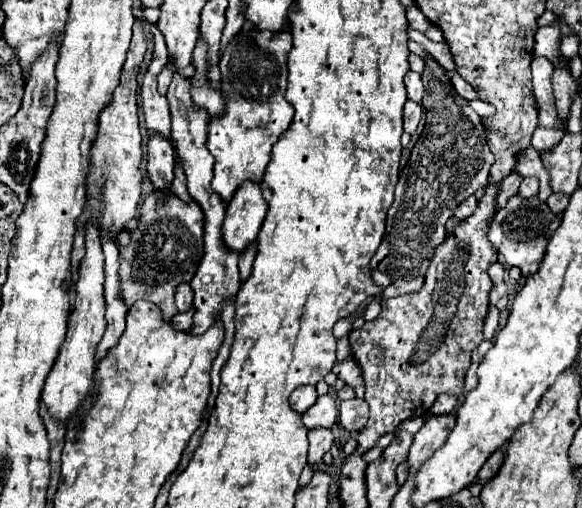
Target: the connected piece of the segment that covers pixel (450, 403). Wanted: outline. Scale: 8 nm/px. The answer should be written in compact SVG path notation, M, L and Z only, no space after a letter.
M438 396L438 400L434 402L434 406L430 410L432 410L432 414L448 414L456 408L456 404L458 404L458 398L454 398L454 396Z

